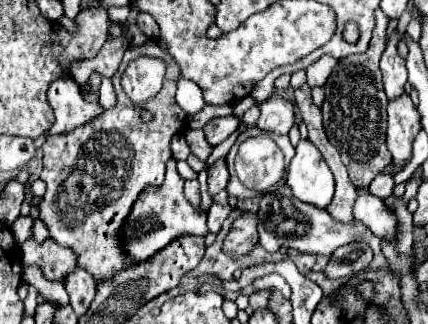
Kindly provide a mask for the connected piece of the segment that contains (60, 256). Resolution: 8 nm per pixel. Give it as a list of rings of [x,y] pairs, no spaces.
[[[31,237],[20,246],[20,252],[22,265],[38,265],[44,277],[50,281],[62,281],[62,277],[70,269],[78,267],[74,261],[74,253],[70,253],[70,249],[54,245],[54,241],[50,239],[38,245],[36,239]]]

